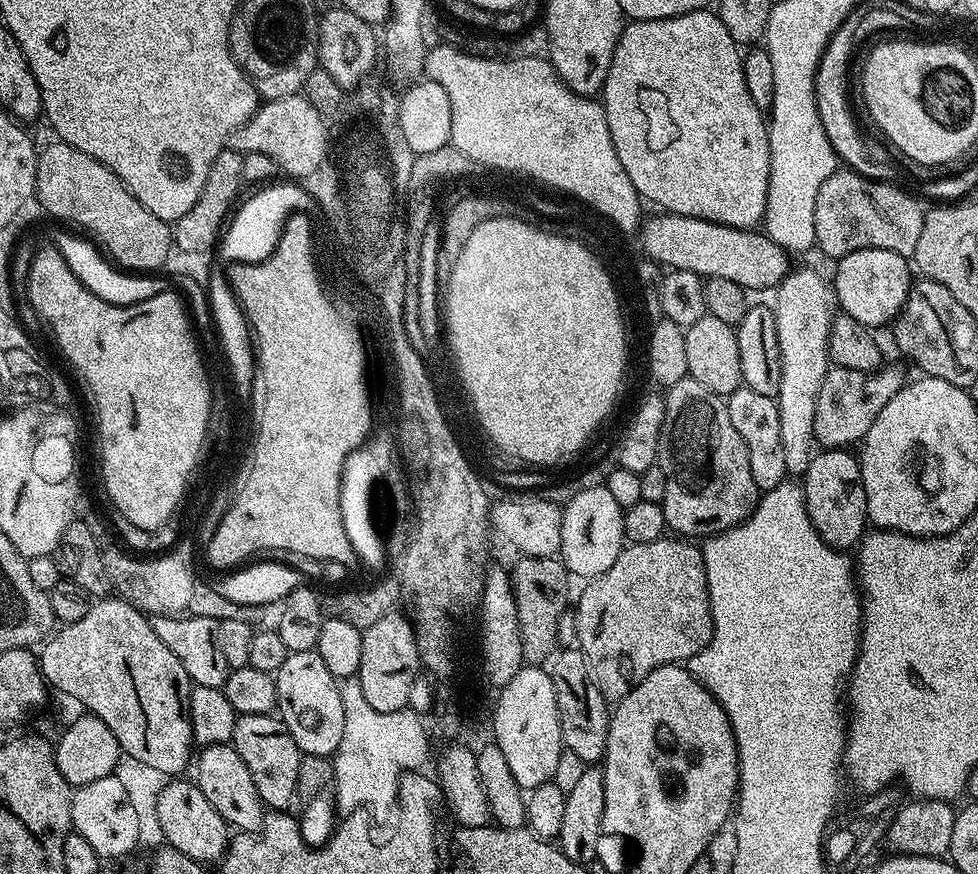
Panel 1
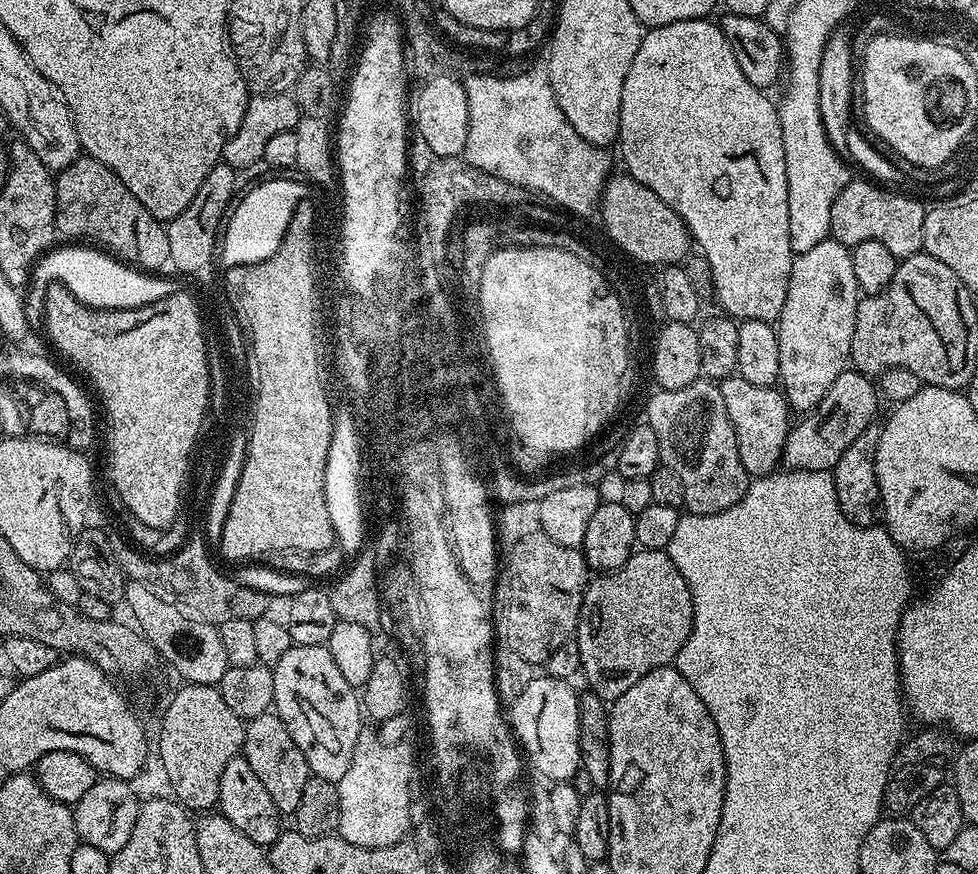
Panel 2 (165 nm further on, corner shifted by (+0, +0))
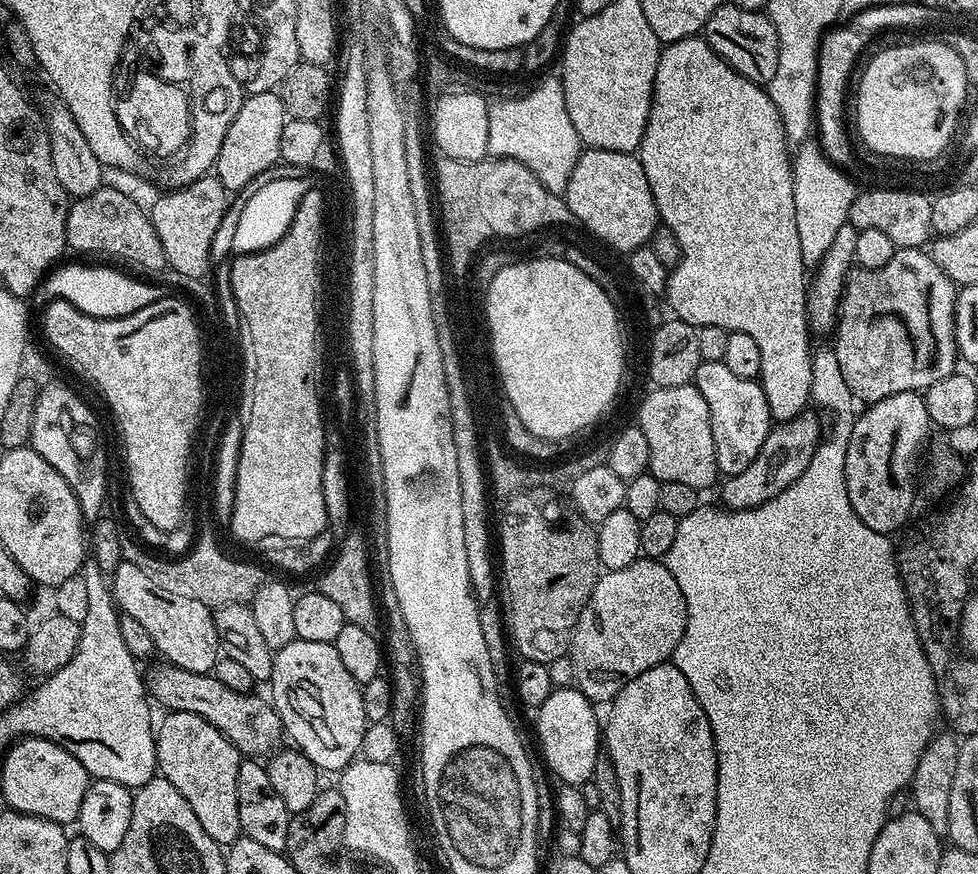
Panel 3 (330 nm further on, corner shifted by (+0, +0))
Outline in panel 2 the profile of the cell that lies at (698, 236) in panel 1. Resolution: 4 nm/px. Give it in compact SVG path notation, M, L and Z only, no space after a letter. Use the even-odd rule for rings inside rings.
M627 174L613 175L599 202L600 219L607 239L627 257L647 266L672 266L689 255L690 237L682 218L654 190Z

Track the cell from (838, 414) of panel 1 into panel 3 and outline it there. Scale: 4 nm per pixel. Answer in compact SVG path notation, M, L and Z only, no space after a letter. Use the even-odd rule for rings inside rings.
M805 410L792 420L785 420L777 423L772 432L762 442L762 450L758 450L758 458L742 470L742 474L729 476L723 481L724 489L720 496L723 507L729 510L737 508L756 508L762 502L782 494L786 486L790 486L810 466L810 458L814 458L814 450L819 446L822 439L822 420L812 413L812 410Z

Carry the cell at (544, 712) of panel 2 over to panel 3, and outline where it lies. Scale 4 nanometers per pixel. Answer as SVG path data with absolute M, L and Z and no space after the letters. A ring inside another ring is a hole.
M575 686L567 688L553 688L550 698L542 702L542 706L535 709L536 736L540 739L540 752L548 763L548 768L557 776L560 784L585 784L594 774L596 760L602 754L602 724L596 721L593 701L588 700Z

